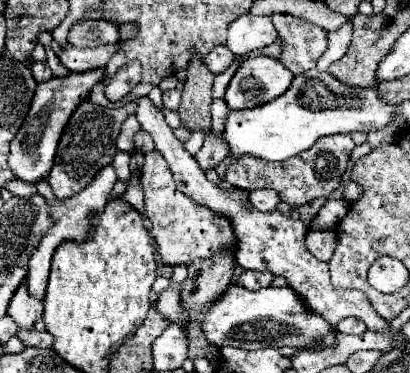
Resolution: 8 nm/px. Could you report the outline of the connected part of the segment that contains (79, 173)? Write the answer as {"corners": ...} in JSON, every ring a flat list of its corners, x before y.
{"corners":[[89,98,83,100,73,110,73,114,61,134,55,164,49,174,49,186,53,188,53,194,57,198,65,200,65,198,71,198,73,194,81,192,93,180,93,176,113,160,113,156,117,152,115,140,129,114,135,114,133,102,127,102,121,108,95,108,95,104]]}

